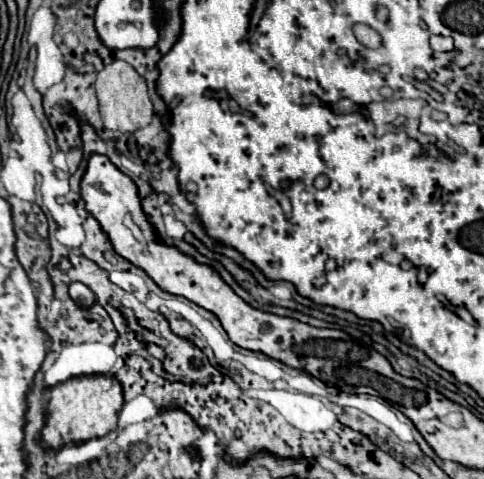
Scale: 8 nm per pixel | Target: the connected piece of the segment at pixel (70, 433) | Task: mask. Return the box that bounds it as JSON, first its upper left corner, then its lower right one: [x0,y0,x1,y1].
[40,375,122,451]

